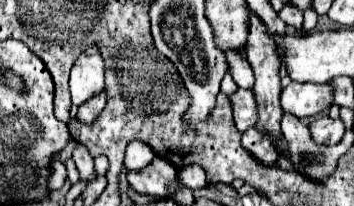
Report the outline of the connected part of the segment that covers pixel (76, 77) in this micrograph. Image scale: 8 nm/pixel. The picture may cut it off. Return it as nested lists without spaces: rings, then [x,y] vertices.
[[[96,47],[86,49],[72,67],[70,93],[72,103],[80,107],[84,101],[104,91],[104,63]]]

